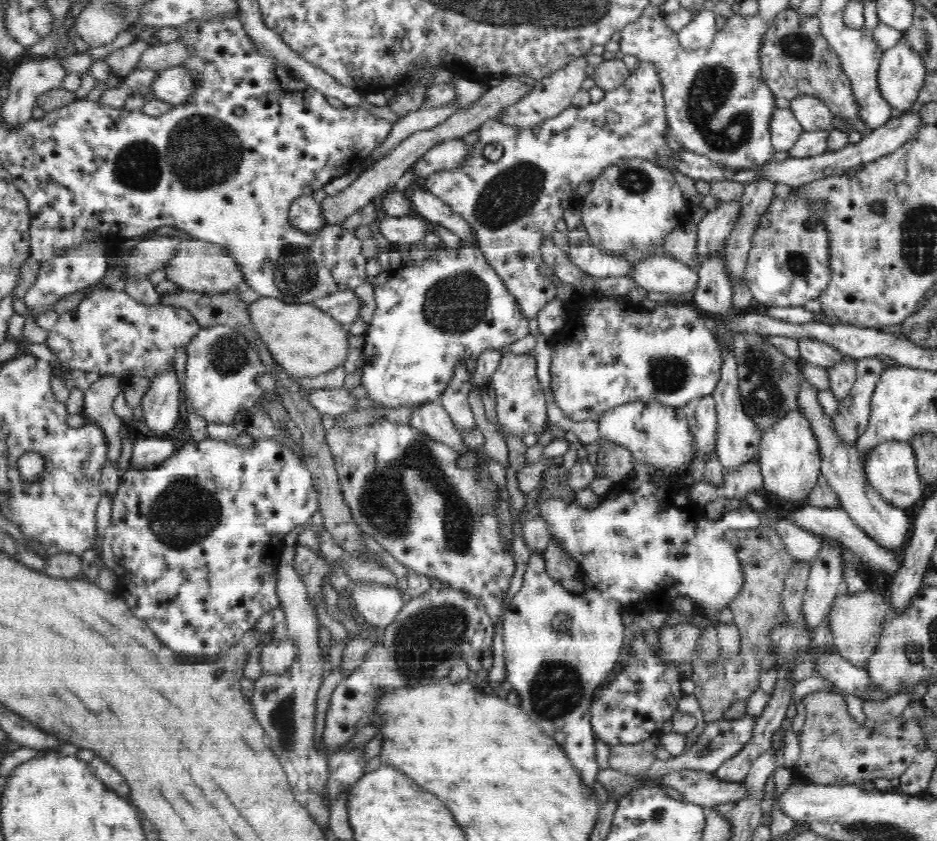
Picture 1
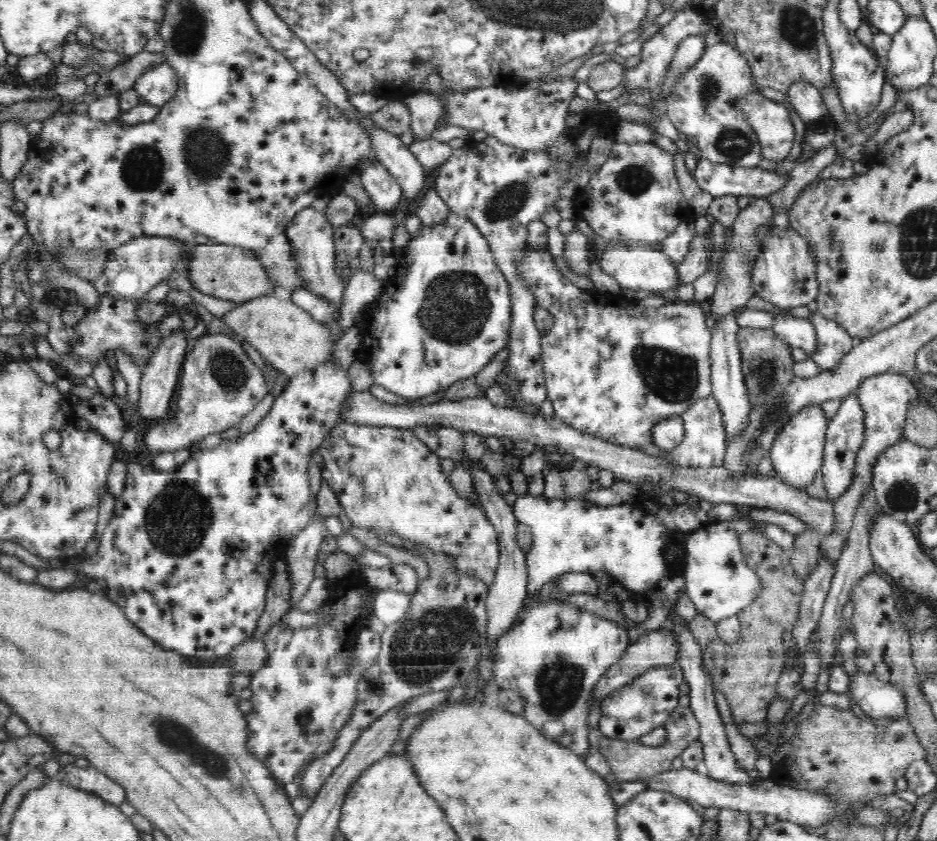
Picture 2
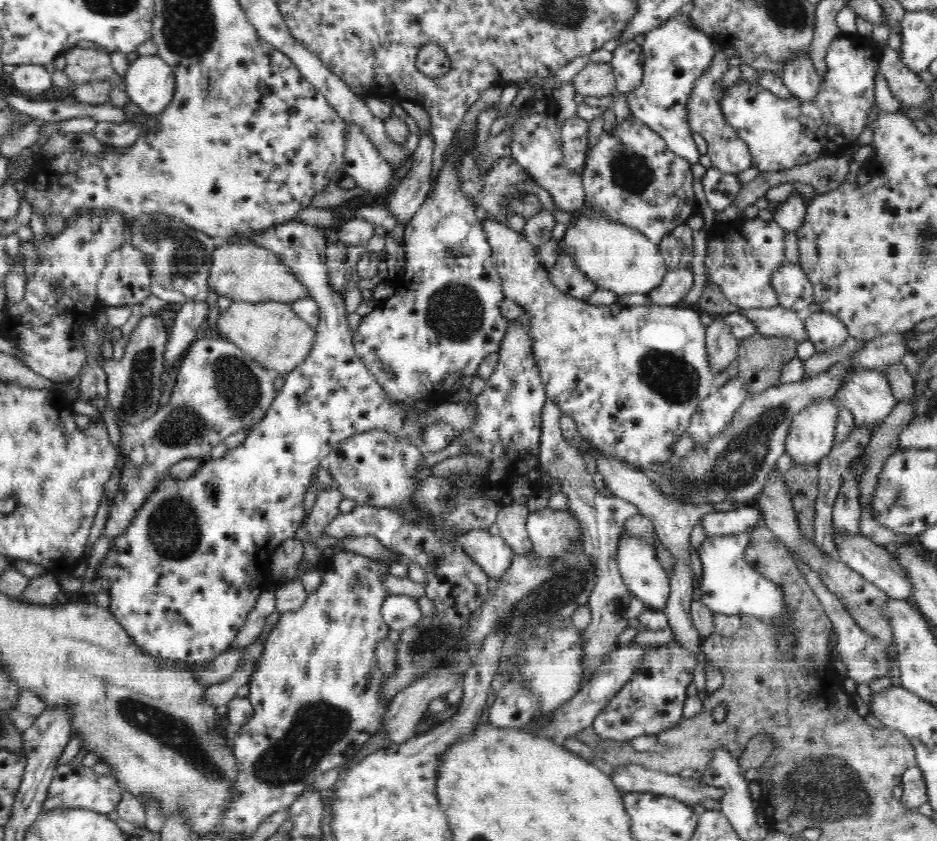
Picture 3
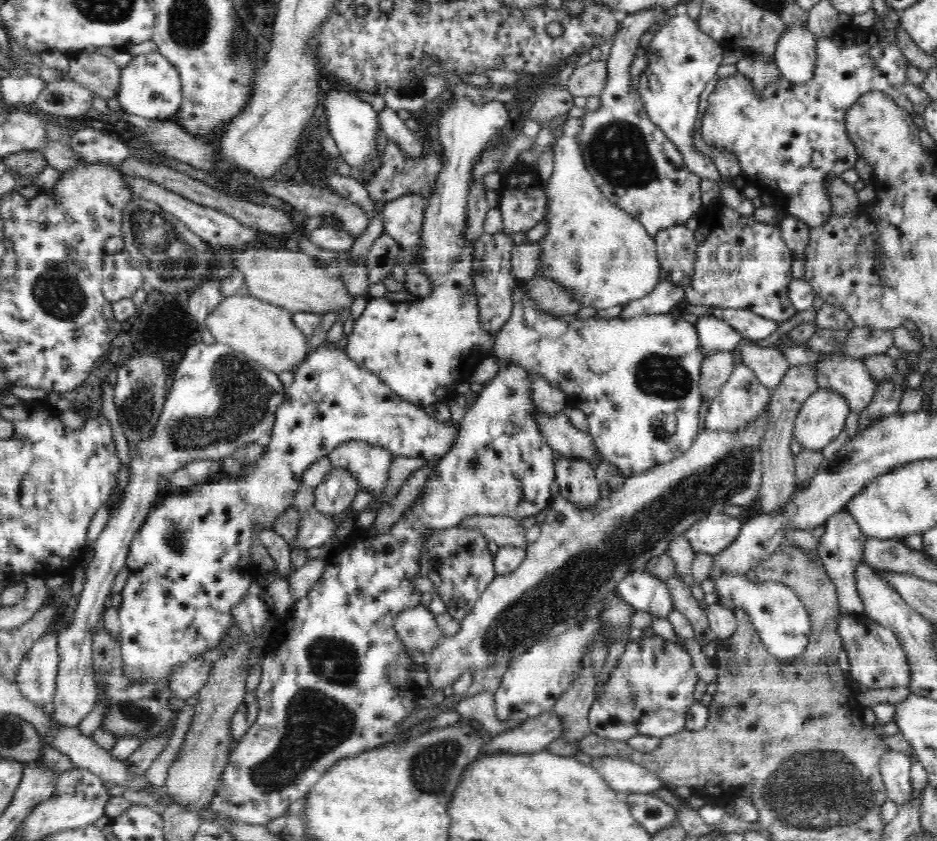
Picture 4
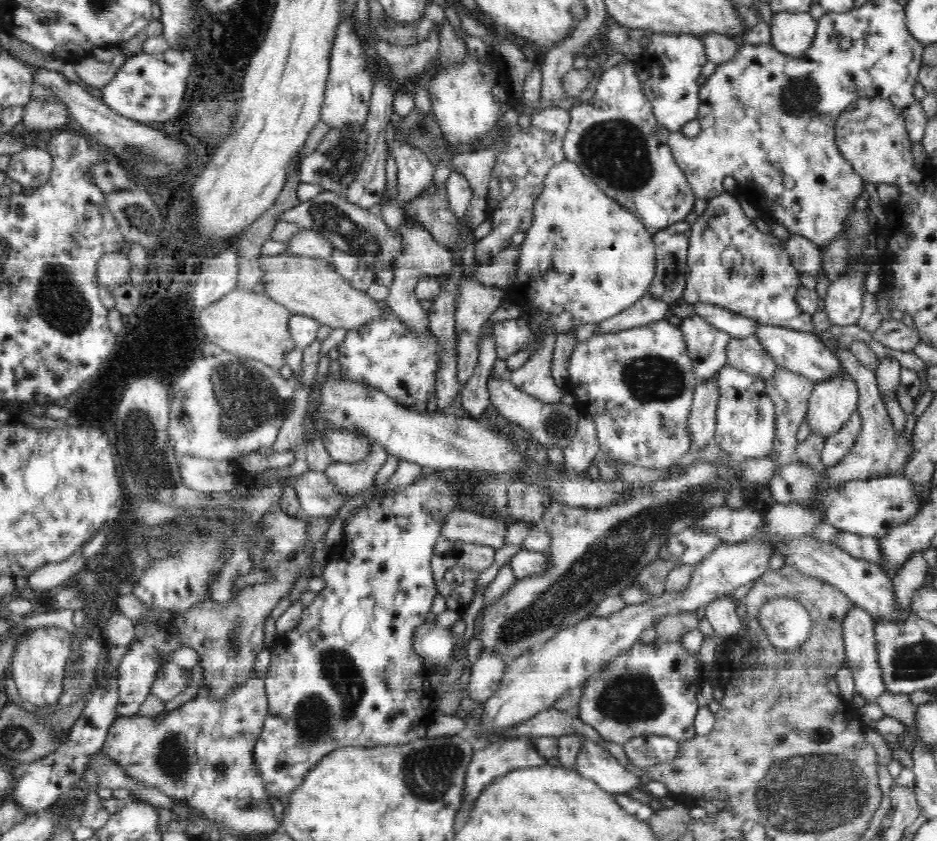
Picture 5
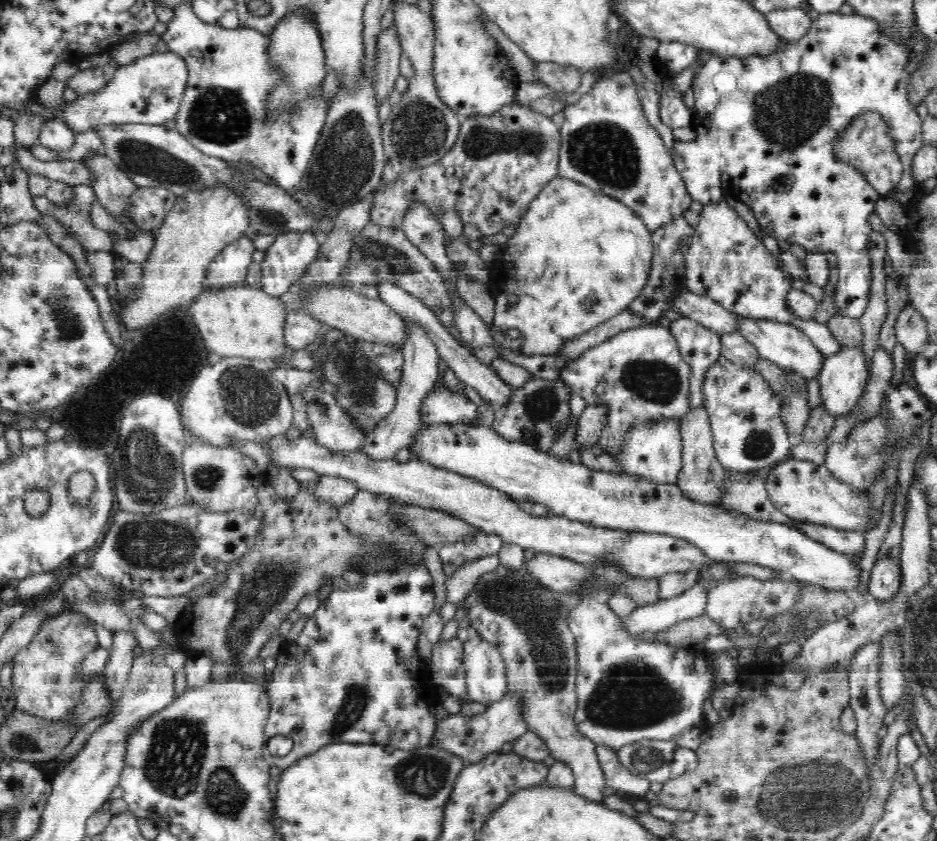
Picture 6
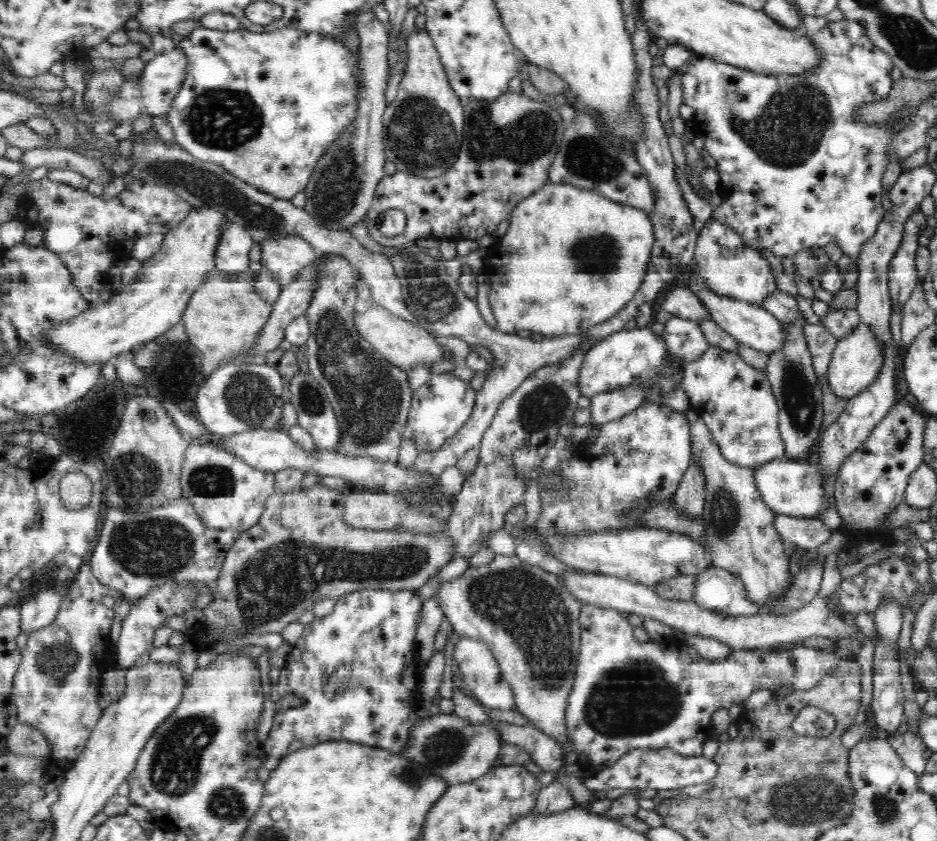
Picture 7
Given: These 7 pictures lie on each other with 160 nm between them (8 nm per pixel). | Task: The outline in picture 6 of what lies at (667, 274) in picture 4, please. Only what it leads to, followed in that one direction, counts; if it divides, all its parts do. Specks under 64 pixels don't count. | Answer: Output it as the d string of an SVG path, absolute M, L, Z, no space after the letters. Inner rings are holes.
M678 216L676 220L651 231L651 241L654 246L653 259L651 262L651 271L648 276L646 286L640 292L640 296L626 308L626 311L634 312L640 317L648 317L653 324L668 310L672 298L678 296L678 292L684 288L684 284L680 284L684 278L685 272L685 256L687 255L688 245L694 238L692 227L684 216Z

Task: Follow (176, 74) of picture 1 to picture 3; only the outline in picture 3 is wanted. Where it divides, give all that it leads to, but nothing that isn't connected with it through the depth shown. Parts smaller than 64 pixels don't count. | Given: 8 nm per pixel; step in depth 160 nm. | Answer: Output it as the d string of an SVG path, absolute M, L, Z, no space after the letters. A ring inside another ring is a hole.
M157 55L132 56L124 79L122 90L144 114L158 116L170 106L176 89L175 75Z

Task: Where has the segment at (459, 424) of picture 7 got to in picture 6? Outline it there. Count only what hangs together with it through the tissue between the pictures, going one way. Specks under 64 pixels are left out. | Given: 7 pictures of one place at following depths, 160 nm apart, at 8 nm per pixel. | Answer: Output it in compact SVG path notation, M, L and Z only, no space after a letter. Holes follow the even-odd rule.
M444 382L440 388L434 387L432 391L424 396L420 406L420 420L424 426L452 426L456 424L471 423L477 416L476 404L468 399L466 393L462 389L462 385L458 384L460 391L452 393L448 390L450 385Z

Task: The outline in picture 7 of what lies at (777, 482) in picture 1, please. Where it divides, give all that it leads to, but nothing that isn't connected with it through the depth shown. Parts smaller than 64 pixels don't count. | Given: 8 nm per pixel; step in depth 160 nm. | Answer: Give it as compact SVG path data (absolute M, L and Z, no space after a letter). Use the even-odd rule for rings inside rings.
M862 321L858 323L856 331L836 343L827 372L827 383L838 398L851 399L880 377L880 372L886 364L885 360L886 351L882 339L873 330L873 326Z

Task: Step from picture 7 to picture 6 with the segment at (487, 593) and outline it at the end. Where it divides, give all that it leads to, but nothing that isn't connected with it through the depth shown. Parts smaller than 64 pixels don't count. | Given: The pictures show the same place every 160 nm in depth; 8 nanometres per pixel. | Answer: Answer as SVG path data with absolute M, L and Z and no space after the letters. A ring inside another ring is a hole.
M501 564L496 570L482 575L473 590L459 607L467 609L466 617L471 622L472 634L480 635L486 642L496 645L505 663L505 677L508 679L508 694L515 696L521 716L528 730L537 734L548 745L549 754L561 764L572 769L573 789L577 796L588 797L590 802L601 803L606 788L606 777L599 765L596 746L577 729L573 712L576 710L575 691L578 675L578 657L575 636L567 622L566 598L556 590L548 589L525 568L508 568Z

